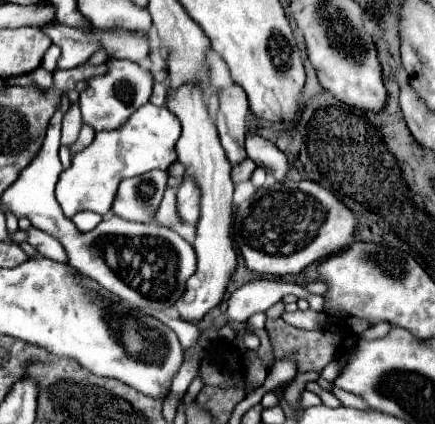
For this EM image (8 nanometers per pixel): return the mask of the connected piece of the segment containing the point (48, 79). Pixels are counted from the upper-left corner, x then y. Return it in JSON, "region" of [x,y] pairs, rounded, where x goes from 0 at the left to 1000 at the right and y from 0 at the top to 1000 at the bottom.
{"region":[[[97,158],[69,172],[69,182],[78,196],[85,196],[97,208],[117,208],[124,200],[122,175],[108,170]]]}

